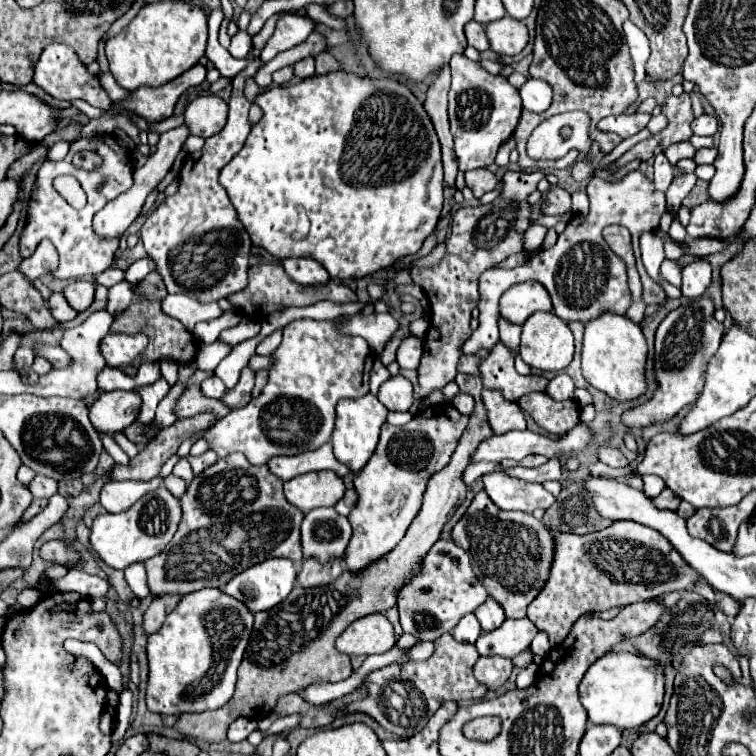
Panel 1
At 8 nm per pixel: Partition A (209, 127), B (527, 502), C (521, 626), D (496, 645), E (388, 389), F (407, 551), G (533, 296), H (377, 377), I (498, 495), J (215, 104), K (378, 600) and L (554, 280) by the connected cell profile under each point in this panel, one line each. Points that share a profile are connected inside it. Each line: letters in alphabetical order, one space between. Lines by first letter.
A J
B I
C D
E
F K
G
H
L

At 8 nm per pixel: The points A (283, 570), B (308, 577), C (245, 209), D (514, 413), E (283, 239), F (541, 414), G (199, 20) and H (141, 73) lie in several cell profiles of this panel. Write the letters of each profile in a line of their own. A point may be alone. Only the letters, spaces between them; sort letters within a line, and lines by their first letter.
A
B
C E
D
F
G H

